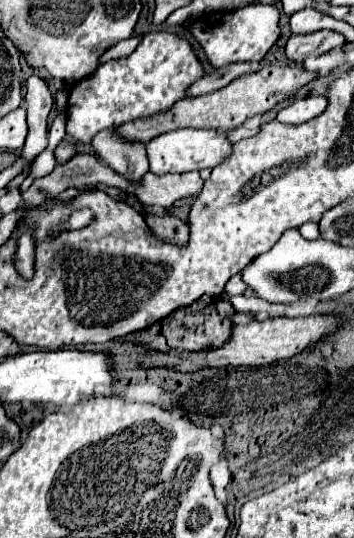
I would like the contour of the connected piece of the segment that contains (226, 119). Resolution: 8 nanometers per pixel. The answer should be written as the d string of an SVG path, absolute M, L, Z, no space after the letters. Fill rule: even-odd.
M279 65L263 67L255 73L249 73L249 75L235 79L233 83L219 89L217 93L183 99L181 103L177 103L177 107L173 107L173 111L165 111L165 115L153 115L149 119L137 119L137 123L125 123L125 125L117 127L115 133L129 143L135 143L135 141L149 143L149 139L153 139L161 133L169 133L169 131L183 129L183 127L227 129L229 131L229 129L241 127L247 119L273 109L279 101L287 99L291 93L295 93L299 87L313 81L315 77L317 77L317 73L305 71L299 67L279 67ZM255 95L257 95L257 99L255 99Z

